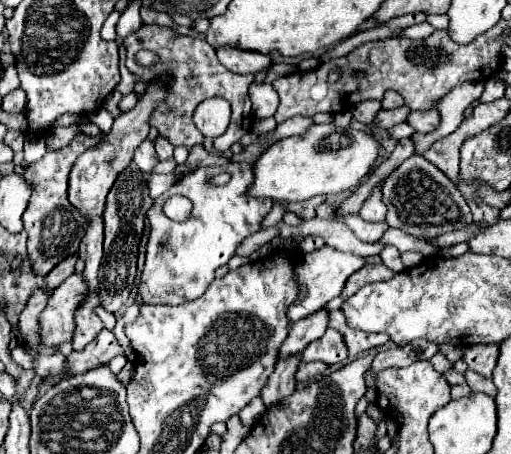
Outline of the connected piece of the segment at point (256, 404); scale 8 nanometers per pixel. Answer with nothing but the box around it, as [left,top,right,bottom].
[240,397,266,425]

